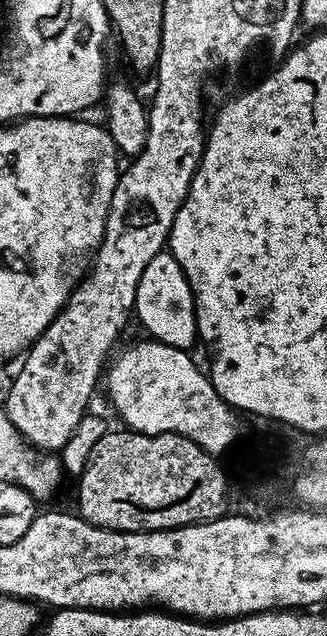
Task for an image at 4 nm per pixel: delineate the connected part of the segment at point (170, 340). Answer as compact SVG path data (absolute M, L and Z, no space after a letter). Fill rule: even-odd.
M162 251L150 260L142 272L135 292L134 314L137 321L149 331L153 339L161 344L174 346L176 349L188 350L198 340L196 331L196 309L192 287L181 264L169 251Z

